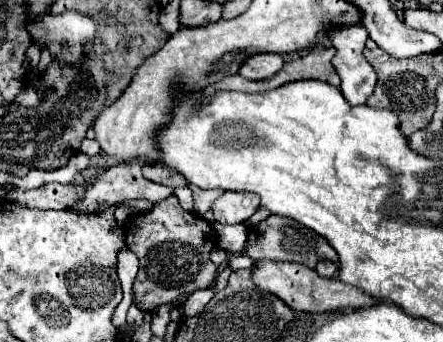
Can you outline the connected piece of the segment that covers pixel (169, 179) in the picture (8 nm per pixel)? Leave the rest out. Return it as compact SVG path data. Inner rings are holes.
M155 164L155 166L143 166L143 176L151 182L157 182L157 184L165 184L165 186L171 186L171 188L177 188L177 186L185 186L185 178L175 172L173 168L169 166L163 166L163 164Z

